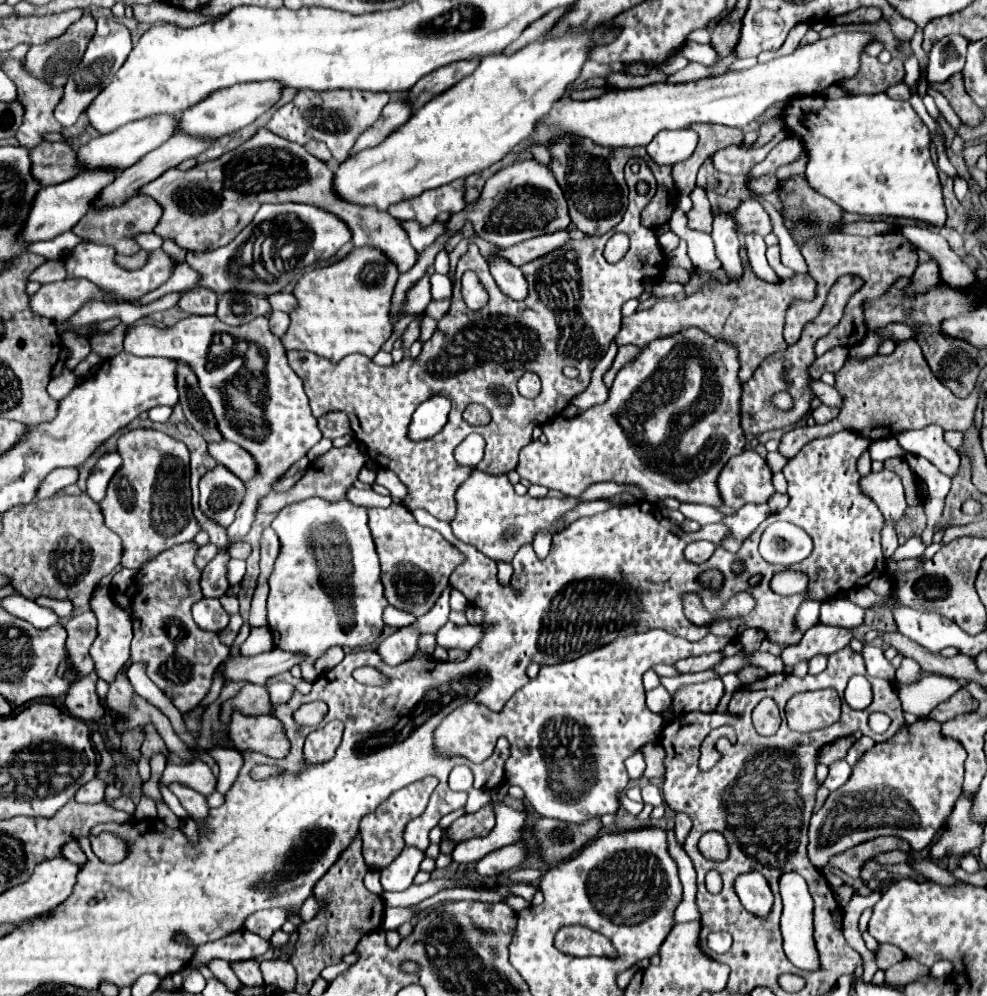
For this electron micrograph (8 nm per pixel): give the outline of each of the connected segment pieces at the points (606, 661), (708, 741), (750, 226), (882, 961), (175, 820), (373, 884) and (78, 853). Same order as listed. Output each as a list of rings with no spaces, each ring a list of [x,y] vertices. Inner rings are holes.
[[[650,630],[644,634],[634,634],[626,638],[616,638],[614,642],[596,648],[576,660],[562,662],[556,666],[542,666],[540,674],[520,688],[504,706],[502,712],[492,712],[484,704],[466,702],[444,716],[434,732],[434,748],[442,758],[462,756],[474,764],[482,764],[490,758],[494,742],[504,736],[510,742],[510,756],[506,760],[506,780],[524,790],[528,804],[548,818],[558,818],[564,822],[586,822],[594,816],[616,814],[618,812],[618,790],[624,790],[630,782],[624,760],[632,756],[638,746],[654,742],[660,736],[664,718],[652,712],[644,702],[642,674],[654,664],[674,664],[680,658],[702,656],[718,652],[728,644],[728,640],[714,634],[706,634],[700,642],[688,642],[680,636],[668,634],[666,630]]]
[[[722,726],[714,729],[705,738],[701,746],[701,756],[698,766],[702,771],[709,770],[718,761],[718,757],[722,755],[716,750],[715,744],[717,740],[723,736],[730,736],[730,742],[734,744],[736,742],[736,734],[734,729],[730,726]]]
[[[746,200],[738,206],[736,212],[732,212],[734,220],[736,220],[736,228],[742,234],[770,234],[772,232],[772,220],[768,216],[768,212],[764,210],[764,206],[756,200]]]
[[[882,944],[882,946],[880,946],[880,950],[878,950],[878,954],[876,954],[876,964],[878,964],[878,968],[888,970],[892,964],[902,962],[904,958],[906,958],[906,956],[902,954],[902,950],[900,950],[900,948],[890,946],[890,944]]]
[[[158,802],[158,810],[160,810],[160,820],[164,820],[168,826],[172,828],[178,828],[180,826],[180,818],[166,806],[166,802]]]
[[[370,870],[364,878],[364,886],[374,892],[374,894],[382,894],[382,886],[380,886],[380,872],[378,870]]]
[[[70,840],[68,844],[64,844],[64,850],[60,850],[60,852],[62,852],[64,858],[72,860],[72,862],[78,864],[78,866],[82,866],[82,864],[86,862],[86,856],[84,856],[84,852],[80,850],[80,846],[78,846],[76,840]]]

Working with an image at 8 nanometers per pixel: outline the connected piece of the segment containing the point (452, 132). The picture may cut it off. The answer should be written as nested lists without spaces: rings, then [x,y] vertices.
[[[594,30],[566,32],[560,38],[532,42],[510,56],[484,58],[470,76],[432,98],[380,146],[346,158],[336,170],[336,192],[352,204],[386,210],[400,200],[482,172],[532,136],[536,124],[580,76],[592,44]]]

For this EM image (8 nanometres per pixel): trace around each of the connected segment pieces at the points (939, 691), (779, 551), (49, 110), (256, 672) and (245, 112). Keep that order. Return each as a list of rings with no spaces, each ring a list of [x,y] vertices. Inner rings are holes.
[[[924,676],[924,680],[916,684],[896,684],[902,708],[908,714],[918,718],[928,718],[930,710],[936,708],[940,702],[946,702],[954,692],[964,688],[968,680],[954,680],[942,676]]]
[[[790,522],[770,524],[760,540],[760,556],[776,566],[790,566],[812,552],[810,536]]]
[[[18,60],[4,62],[4,72],[16,84],[16,88],[18,88],[18,102],[24,106],[24,122],[22,122],[22,126],[16,132],[16,140],[20,142],[20,146],[26,148],[26,150],[32,150],[32,148],[36,148],[36,144],[44,142],[44,134],[48,134],[48,132],[62,132],[60,122],[54,118],[54,108],[62,100],[62,94],[64,94],[62,88],[56,88],[52,84],[40,82],[36,76],[32,76],[24,68],[24,62],[18,62]]]
[[[274,648],[272,652],[252,656],[252,658],[244,658],[244,656],[228,658],[224,662],[226,664],[224,676],[226,680],[244,680],[244,682],[266,686],[268,678],[282,674],[292,666],[298,666],[300,660],[304,660],[304,656],[294,656],[294,652],[284,652]]]
[[[276,80],[256,82],[256,84],[234,84],[232,88],[216,90],[206,100],[202,100],[200,104],[180,114],[180,130],[192,136],[202,136],[202,138],[212,138],[212,136],[220,138],[224,134],[232,134],[252,124],[264,112],[268,112],[282,98],[282,92],[284,92],[284,86],[276,84]]]

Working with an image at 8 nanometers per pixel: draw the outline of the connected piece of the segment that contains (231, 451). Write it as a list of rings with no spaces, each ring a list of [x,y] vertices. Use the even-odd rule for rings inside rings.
[[[212,442],[208,444],[208,454],[222,466],[226,466],[232,474],[240,476],[240,480],[250,480],[256,474],[256,462],[244,448],[232,442]]]

